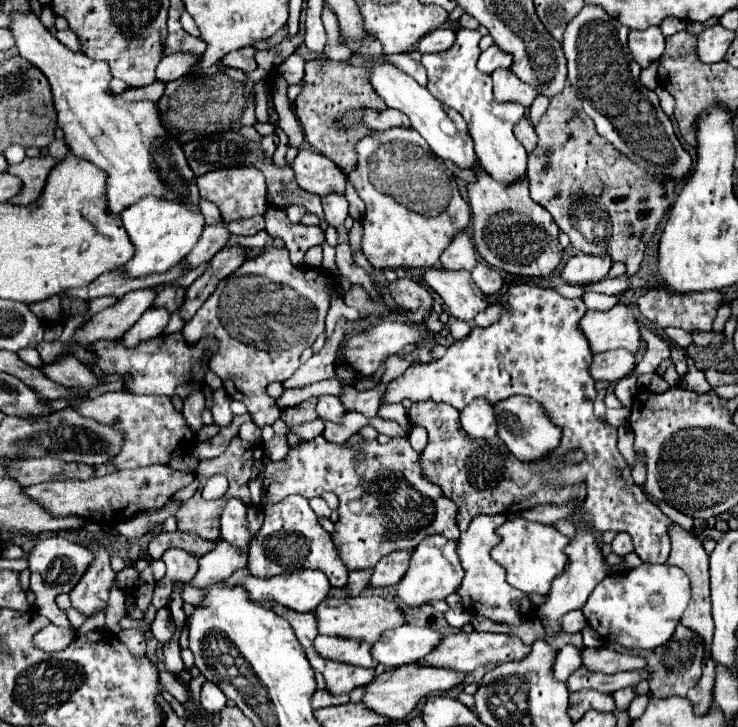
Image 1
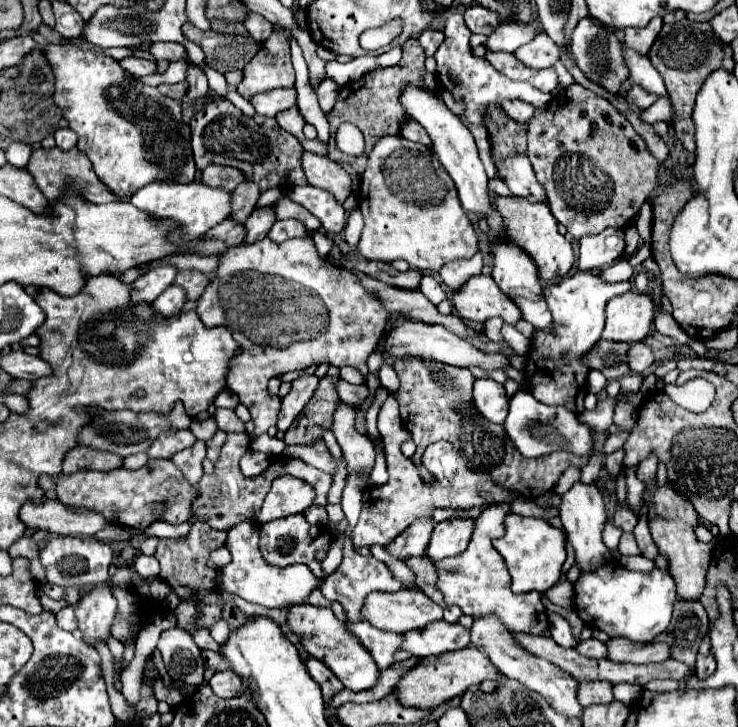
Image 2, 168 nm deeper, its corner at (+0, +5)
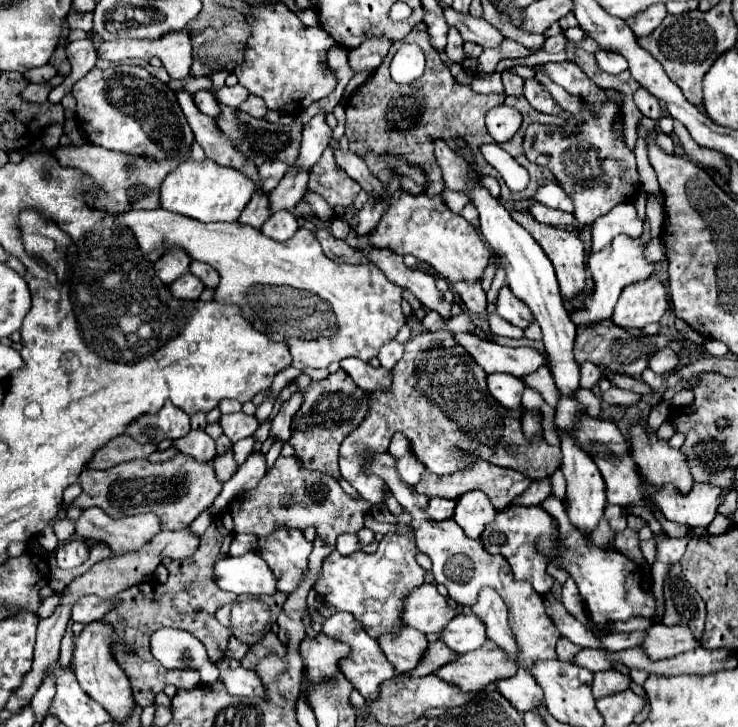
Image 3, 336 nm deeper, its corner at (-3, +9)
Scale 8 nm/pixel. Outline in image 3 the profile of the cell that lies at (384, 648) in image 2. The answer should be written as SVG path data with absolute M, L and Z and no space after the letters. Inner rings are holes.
M406 627L398 635L384 635L378 639L384 655L396 671L406 673L418 667L420 659L424 657L424 651L428 649L428 639L422 631Z

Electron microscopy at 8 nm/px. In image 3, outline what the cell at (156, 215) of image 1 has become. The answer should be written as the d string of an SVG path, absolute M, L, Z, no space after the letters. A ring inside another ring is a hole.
M188 159L164 179L160 189L160 201L164 209L180 213L184 217L192 217L202 223L232 223L238 221L240 213L244 211L254 193L256 183L248 179L244 173L232 167L222 167L212 159Z

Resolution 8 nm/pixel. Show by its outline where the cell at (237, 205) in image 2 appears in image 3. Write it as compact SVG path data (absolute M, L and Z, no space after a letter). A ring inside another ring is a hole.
M268 161L268 163L260 165L260 183L258 183L258 189L270 193L280 183L280 179L284 177L286 171L288 171L288 165L280 163L280 161Z

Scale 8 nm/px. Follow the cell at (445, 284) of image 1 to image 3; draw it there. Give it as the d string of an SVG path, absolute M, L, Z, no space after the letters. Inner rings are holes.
M508 287L500 289L500 295L496 299L496 313L520 329L526 329L534 321L534 315L528 305L516 299L516 295Z

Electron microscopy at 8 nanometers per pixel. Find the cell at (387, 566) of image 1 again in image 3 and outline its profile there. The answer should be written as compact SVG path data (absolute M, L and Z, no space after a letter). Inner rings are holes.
M432 497L428 505L428 515L436 521L442 519L452 519L456 507L456 499L446 499L446 497Z

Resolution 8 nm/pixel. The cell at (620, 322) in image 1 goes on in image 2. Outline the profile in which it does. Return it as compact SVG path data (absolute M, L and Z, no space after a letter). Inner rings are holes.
M629 289L623 295L609 299L605 307L605 329L603 339L641 343L649 333L655 317L655 303L647 293Z

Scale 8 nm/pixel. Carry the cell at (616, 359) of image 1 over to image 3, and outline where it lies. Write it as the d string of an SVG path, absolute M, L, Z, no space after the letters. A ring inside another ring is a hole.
M666 347L666 349L658 351L658 353L650 359L650 369L652 369L654 373L660 373L660 375L672 373L672 371L678 367L678 361L680 361L680 359L678 359L676 351L670 349L670 347Z

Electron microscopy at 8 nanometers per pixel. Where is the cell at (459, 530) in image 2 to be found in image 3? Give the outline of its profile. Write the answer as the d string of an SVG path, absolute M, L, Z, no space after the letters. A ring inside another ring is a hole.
M468 491L458 499L454 521L464 529L470 539L478 539L484 525L496 517L496 509L484 491Z

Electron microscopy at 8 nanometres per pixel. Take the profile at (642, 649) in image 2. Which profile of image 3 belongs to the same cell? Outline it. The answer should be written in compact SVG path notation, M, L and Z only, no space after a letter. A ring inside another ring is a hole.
M654 623L648 629L648 637L644 639L642 647L646 649L650 659L658 661L658 659L674 657L684 651L692 651L700 647L700 641L692 635L688 627L680 627L680 625L668 627L662 623Z

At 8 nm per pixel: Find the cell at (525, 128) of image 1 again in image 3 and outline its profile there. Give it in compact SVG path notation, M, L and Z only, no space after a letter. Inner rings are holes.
M504 71L502 81L504 81L504 87L506 87L506 95L522 95L524 79L520 75L516 75L512 71Z

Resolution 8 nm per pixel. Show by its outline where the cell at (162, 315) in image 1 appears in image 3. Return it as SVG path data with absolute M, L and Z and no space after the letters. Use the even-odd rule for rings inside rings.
M184 273L180 279L176 279L176 283L170 285L170 291L176 299L198 299L204 291L204 283L196 275Z

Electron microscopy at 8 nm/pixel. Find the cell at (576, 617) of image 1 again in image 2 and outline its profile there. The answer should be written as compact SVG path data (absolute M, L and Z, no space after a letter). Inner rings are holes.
M549 611L547 617L549 617L549 631L551 631L551 637L553 637L553 641L557 641L561 647L575 647L579 641L591 637L591 629L585 627L583 633L581 633L581 639L573 639L569 621L567 621L563 615Z

